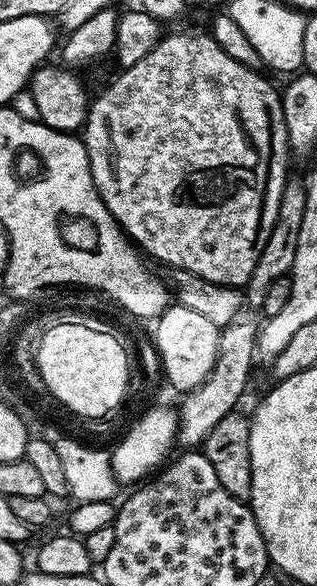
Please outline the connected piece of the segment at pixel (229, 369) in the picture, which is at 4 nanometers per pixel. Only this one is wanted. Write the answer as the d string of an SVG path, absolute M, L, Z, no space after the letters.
M236 321L220 330L217 361L211 370L211 378L182 396L183 404L177 407L179 416L177 439L180 444L184 443L182 445L184 448L198 448L205 441L205 437L209 437L209 429L213 429L213 425L217 425L221 417L225 417L240 406L239 398L242 397L247 381L251 377L251 366L257 363L256 324L243 322Z

